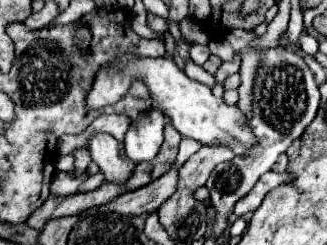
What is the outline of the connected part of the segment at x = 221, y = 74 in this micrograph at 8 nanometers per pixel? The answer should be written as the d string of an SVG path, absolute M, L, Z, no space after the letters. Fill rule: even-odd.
M235 54L235 58L233 58L233 62L223 62L223 64L221 64L221 68L217 70L215 78L217 78L219 84L223 84L223 80L225 80L227 76L235 74L235 72L239 72L239 56L237 56L237 54Z

